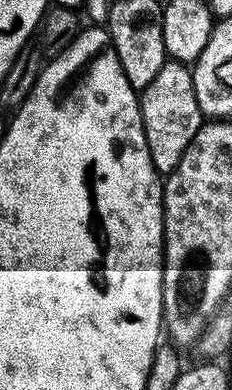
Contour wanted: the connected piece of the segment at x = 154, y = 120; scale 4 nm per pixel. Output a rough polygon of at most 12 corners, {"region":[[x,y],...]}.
{"region":[[165,61],[139,95],[154,168],[171,174],[202,125],[192,71]]}

